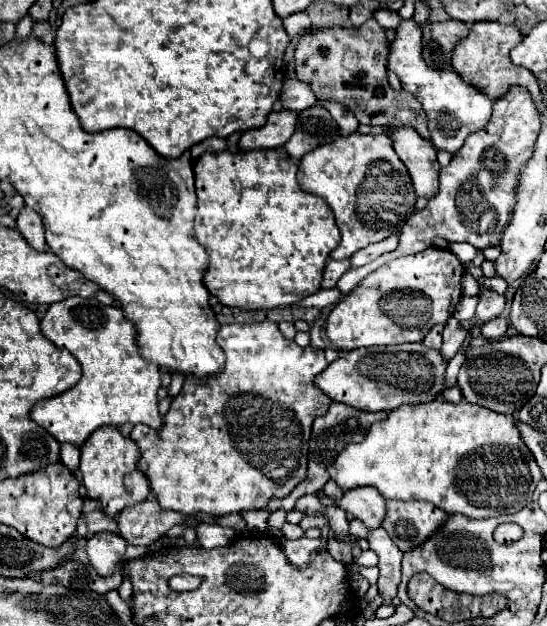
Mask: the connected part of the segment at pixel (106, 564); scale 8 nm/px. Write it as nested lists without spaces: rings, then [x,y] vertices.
[[[97,532],[87,540],[87,556],[89,556],[89,564],[95,568],[95,572],[99,576],[109,576],[119,558],[125,554],[125,546],[127,542],[113,532]]]

